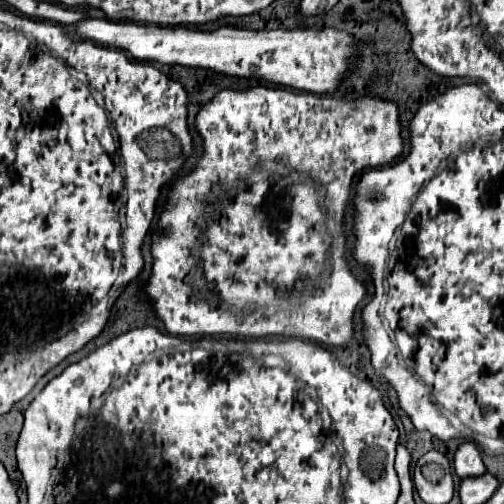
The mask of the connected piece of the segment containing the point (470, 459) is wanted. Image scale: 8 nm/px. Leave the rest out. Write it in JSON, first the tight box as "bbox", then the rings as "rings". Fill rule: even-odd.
{"bbox":[454,442,486,480],"rings":[[[474,442],[460,444],[460,448],[454,456],[454,470],[462,480],[486,474],[486,466],[484,466],[484,462],[480,458],[480,452],[474,446]]]}

